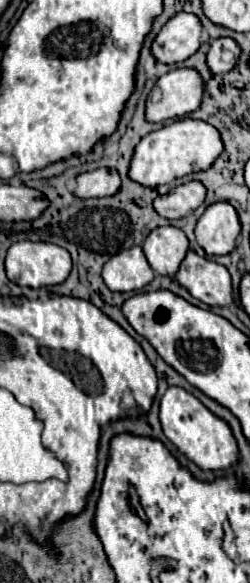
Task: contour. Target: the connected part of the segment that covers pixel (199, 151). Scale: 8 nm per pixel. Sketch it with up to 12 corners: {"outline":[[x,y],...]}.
{"outline":[[175,120],[141,138],[129,178],[169,184],[223,150],[211,124]]}

